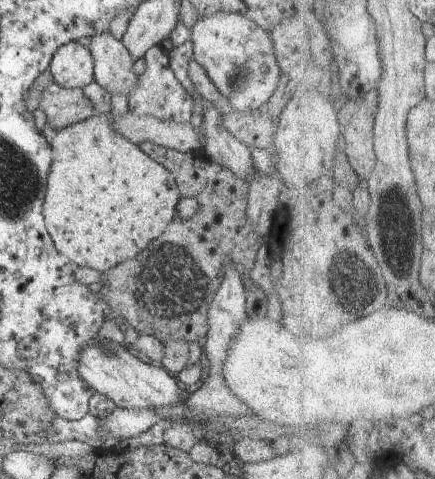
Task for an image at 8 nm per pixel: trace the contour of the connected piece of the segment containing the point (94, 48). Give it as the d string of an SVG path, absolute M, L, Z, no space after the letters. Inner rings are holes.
M111 32L91 37L89 49L94 59L94 80L111 95L123 93L129 97L139 81L133 70L134 57Z

